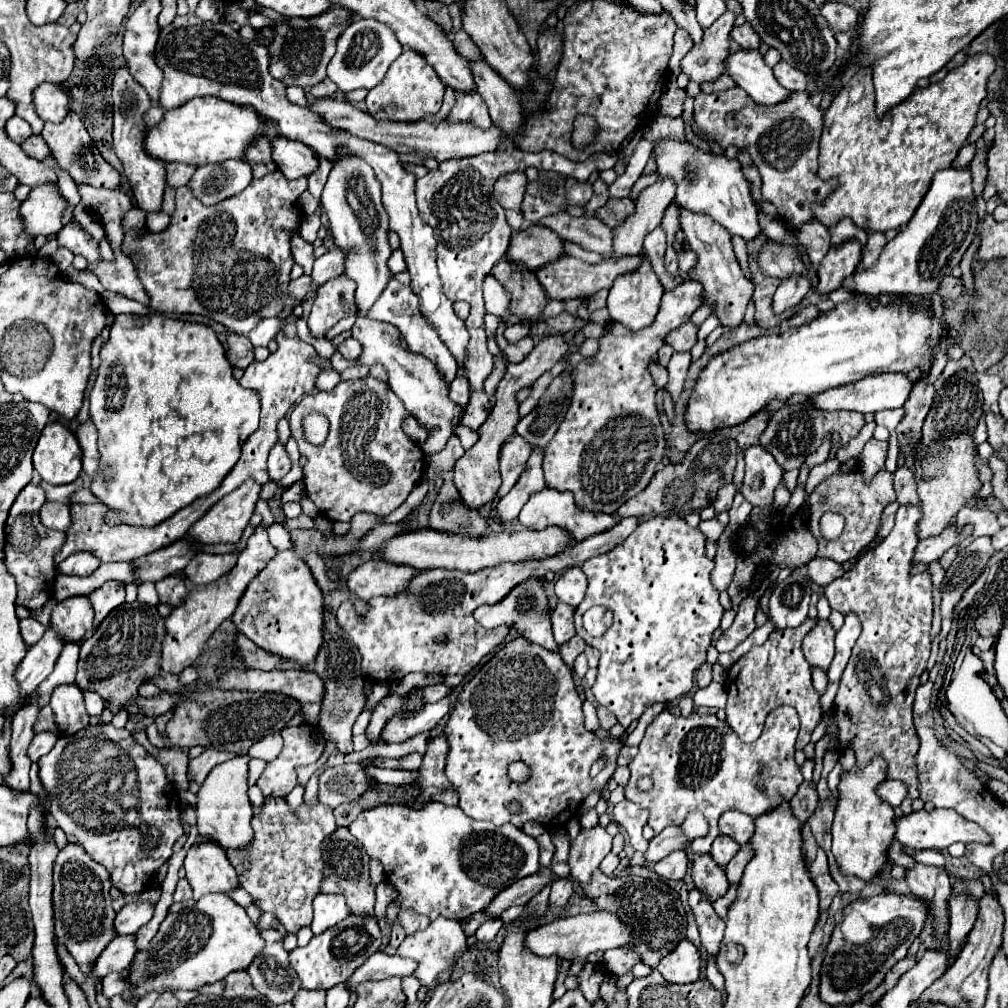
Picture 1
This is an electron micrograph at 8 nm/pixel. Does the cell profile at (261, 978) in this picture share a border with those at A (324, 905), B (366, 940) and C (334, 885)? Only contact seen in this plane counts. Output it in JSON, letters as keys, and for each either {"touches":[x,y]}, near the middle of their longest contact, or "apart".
{"A":"apart","B":{"touches":[294,969]},"C":"apart"}

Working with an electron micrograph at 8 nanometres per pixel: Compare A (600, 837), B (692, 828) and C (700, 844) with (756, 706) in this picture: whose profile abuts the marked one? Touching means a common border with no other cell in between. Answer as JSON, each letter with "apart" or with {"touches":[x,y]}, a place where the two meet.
{"A":"apart","B":"apart","C":{"touches":[763,725]}}

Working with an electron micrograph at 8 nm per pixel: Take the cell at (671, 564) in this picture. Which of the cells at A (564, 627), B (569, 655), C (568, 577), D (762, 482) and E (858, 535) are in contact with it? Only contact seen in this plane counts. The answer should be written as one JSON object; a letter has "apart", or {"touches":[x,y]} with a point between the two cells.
{"A":{"touches":[573,622]},"B":{"touches":[581,638]},"C":{"touches":[586,588]},"D":"apart","E":"apart"}

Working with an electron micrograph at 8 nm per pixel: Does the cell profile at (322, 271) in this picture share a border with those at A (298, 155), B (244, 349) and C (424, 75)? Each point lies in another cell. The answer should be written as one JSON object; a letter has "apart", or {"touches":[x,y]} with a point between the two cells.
{"A":"apart","B":"apart","C":"apart"}

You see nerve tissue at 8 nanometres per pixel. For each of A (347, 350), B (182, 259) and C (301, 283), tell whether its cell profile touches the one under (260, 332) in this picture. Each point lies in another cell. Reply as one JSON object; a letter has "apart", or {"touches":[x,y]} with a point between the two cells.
{"A":"apart","B":{"touches":[258,323]},"C":"apart"}

